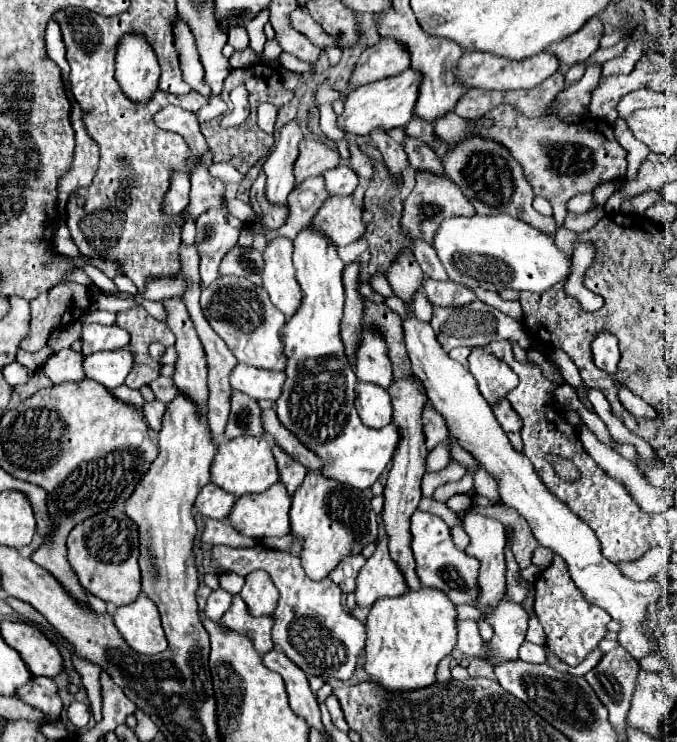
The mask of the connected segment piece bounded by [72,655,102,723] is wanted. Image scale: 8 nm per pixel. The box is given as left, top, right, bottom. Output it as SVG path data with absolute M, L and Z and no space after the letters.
M76 655L72 657L72 661L74 661L74 667L80 673L82 685L86 689L86 693L88 693L92 715L94 715L96 723L100 723L102 721L102 715L100 715L100 711L102 711L102 707L100 707L100 681L98 681L100 667L96 667L94 663L88 663L88 661L84 661L84 659L76 657Z

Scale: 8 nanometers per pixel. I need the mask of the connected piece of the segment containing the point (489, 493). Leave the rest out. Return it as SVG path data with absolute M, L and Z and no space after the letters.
M480 468L473 473L474 488L476 491L489 498L494 502L494 505L500 504L501 500L497 491L497 484L491 475L484 469Z

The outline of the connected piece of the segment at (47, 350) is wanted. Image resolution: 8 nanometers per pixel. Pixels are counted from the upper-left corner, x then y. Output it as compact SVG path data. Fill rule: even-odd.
M46 345L46 347L42 347L38 353L28 353L28 351L20 351L18 353L18 363L22 363L22 365L26 365L30 371L36 371L38 367L42 367L50 357L54 355L54 351L52 351L52 347L50 345Z

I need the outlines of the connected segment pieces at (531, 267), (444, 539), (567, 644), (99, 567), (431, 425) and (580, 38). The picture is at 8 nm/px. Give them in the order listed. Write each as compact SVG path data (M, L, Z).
M510 215L444 219L434 235L434 249L440 255L448 277L470 289L482 287L496 293L502 289L544 293L572 275L572 259L558 249L552 235Z
M416 511L412 515L412 553L416 559L416 573L426 587L440 587L454 605L476 605L480 597L478 585L478 559L454 547L450 527L436 515Z
M554 559L552 565L540 573L534 587L536 587L534 613L546 631L546 645L568 665L580 665L606 637L608 633L606 625L610 623L612 617L604 609L584 599L582 591L570 579L564 559Z
M116 507L100 511L78 523L68 535L68 563L76 571L80 583L106 603L116 607L132 603L142 591L138 567L138 527Z
M424 407L424 411L422 411L422 423L424 423L424 435L428 439L428 449L432 449L438 443L446 441L448 429L446 429L444 417L434 407Z
M592 17L580 31L558 43L552 43L552 47L546 47L546 51L556 53L560 65L572 67L576 63L586 61L598 49L598 41L602 35L604 35L602 21L598 17Z

